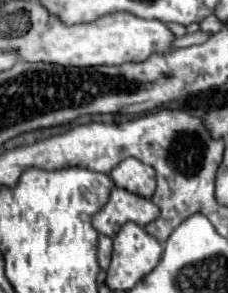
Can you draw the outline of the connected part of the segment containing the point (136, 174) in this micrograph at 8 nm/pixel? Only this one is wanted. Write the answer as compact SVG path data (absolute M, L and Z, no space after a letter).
M126 158L122 160L112 172L110 172L112 182L118 188L124 188L128 192L134 192L138 196L150 198L156 190L156 174L154 168L136 160L136 158Z

